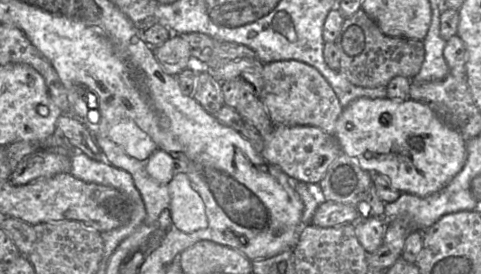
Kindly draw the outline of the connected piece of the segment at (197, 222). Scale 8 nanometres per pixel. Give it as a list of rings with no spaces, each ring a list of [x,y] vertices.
[[[179,173],[172,178],[168,183],[168,190],[171,217],[179,230],[191,233],[207,226],[204,202],[185,174]]]

